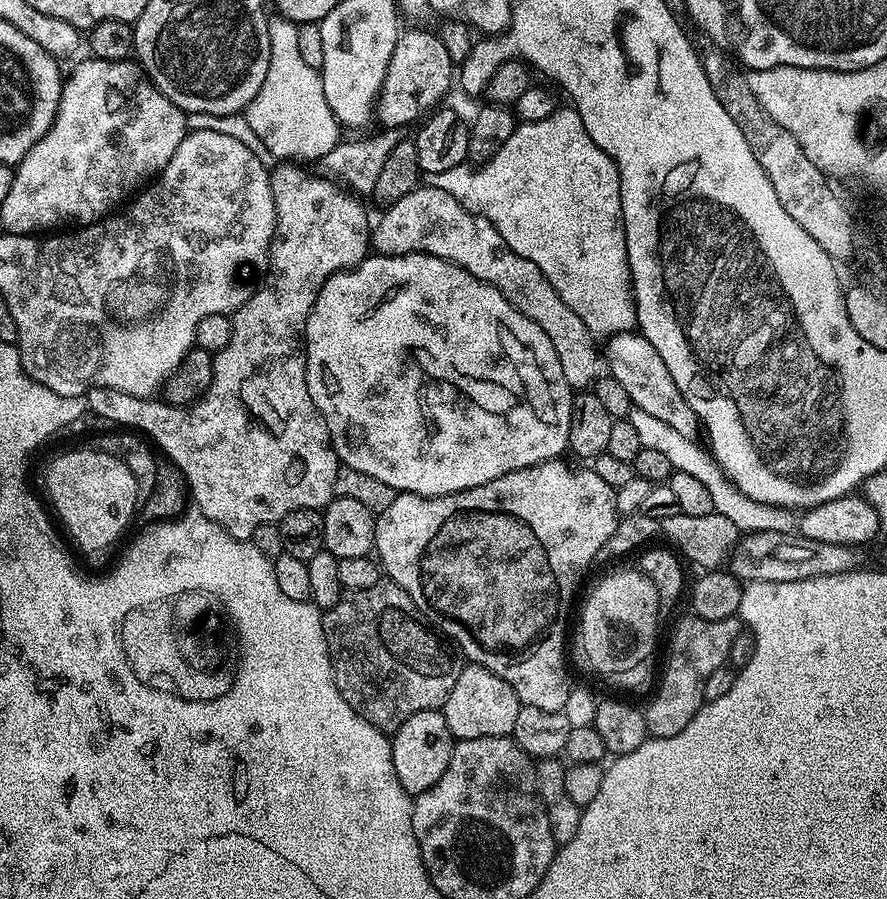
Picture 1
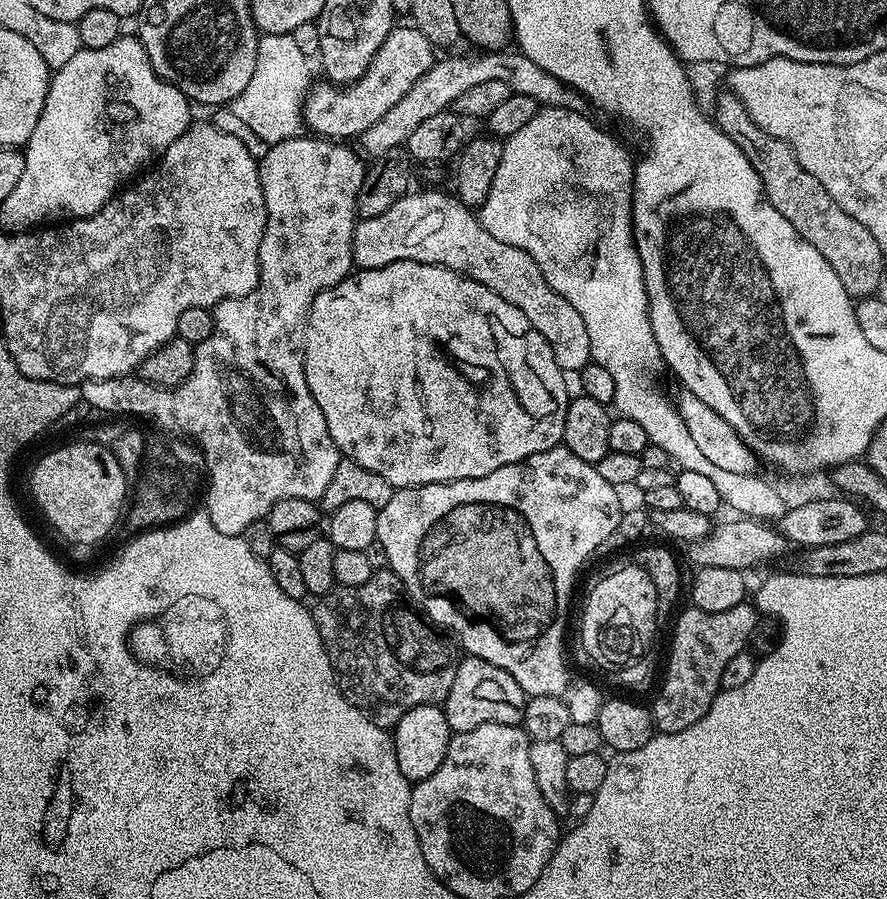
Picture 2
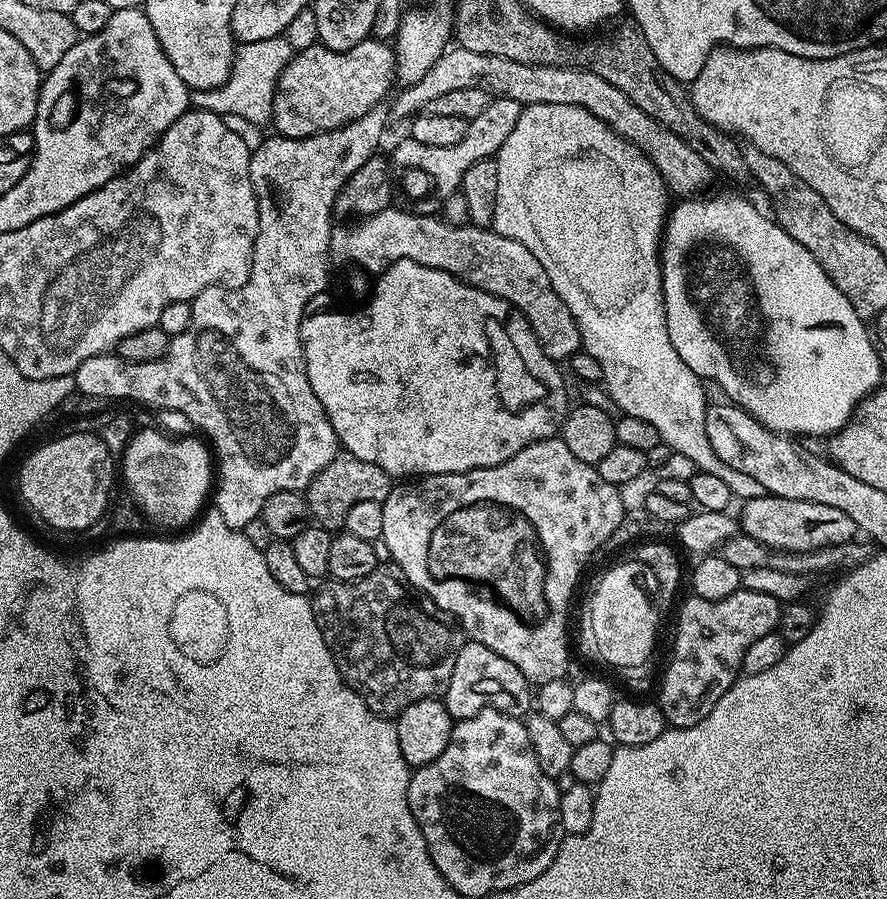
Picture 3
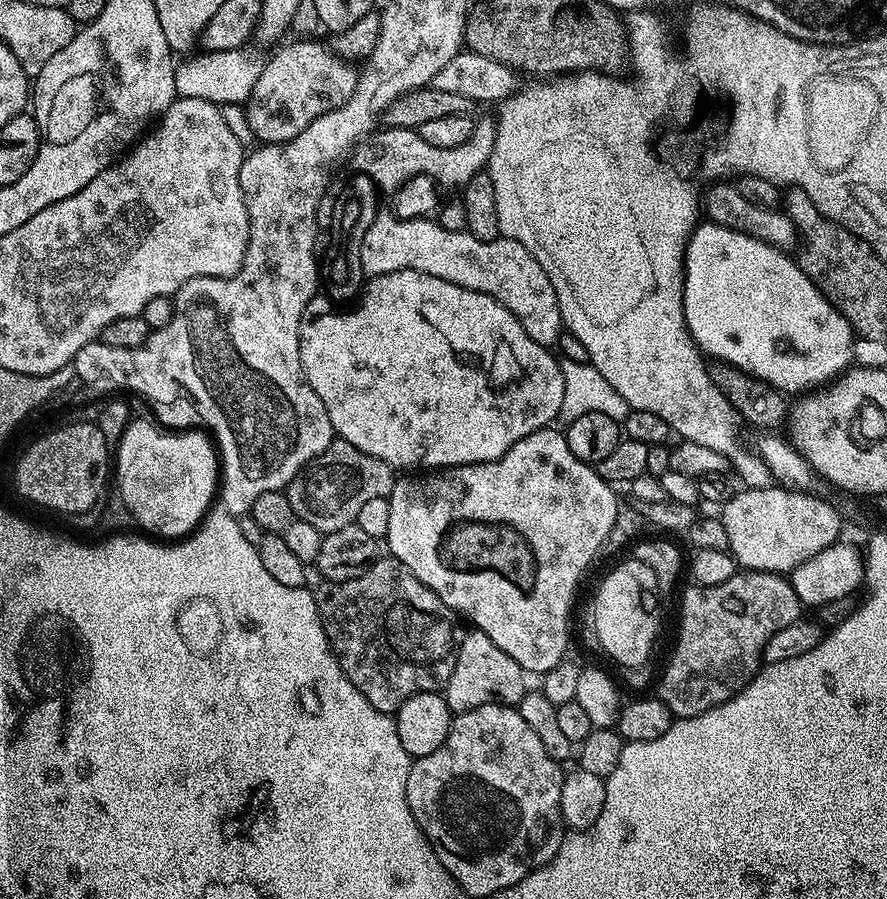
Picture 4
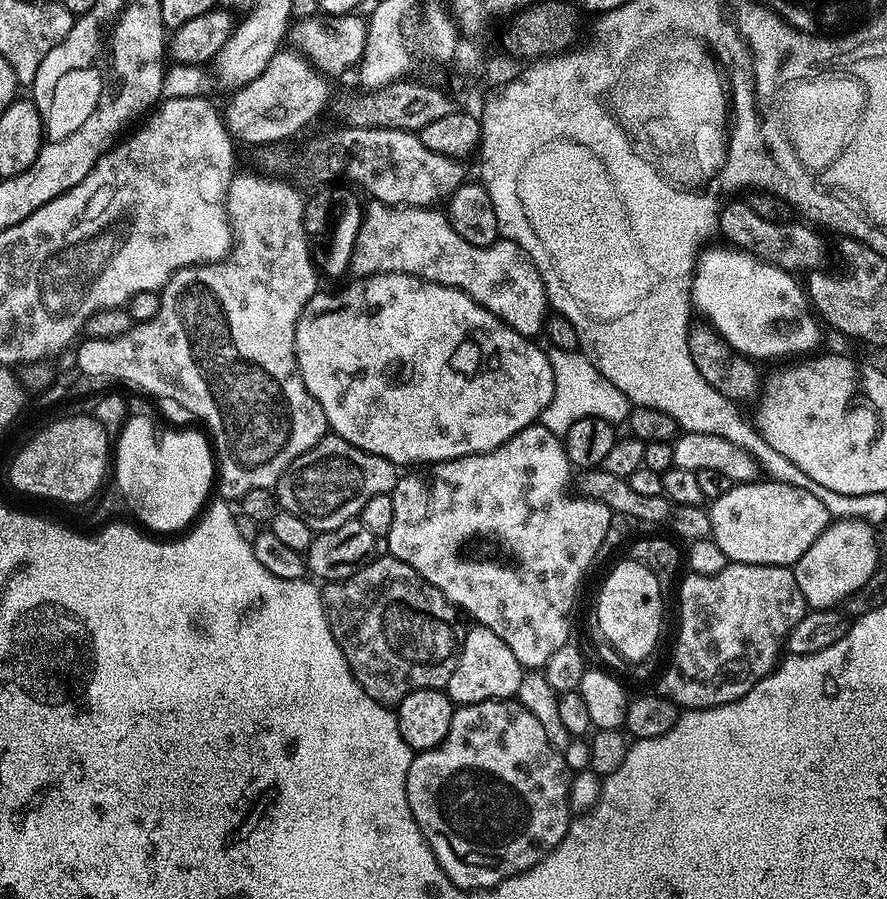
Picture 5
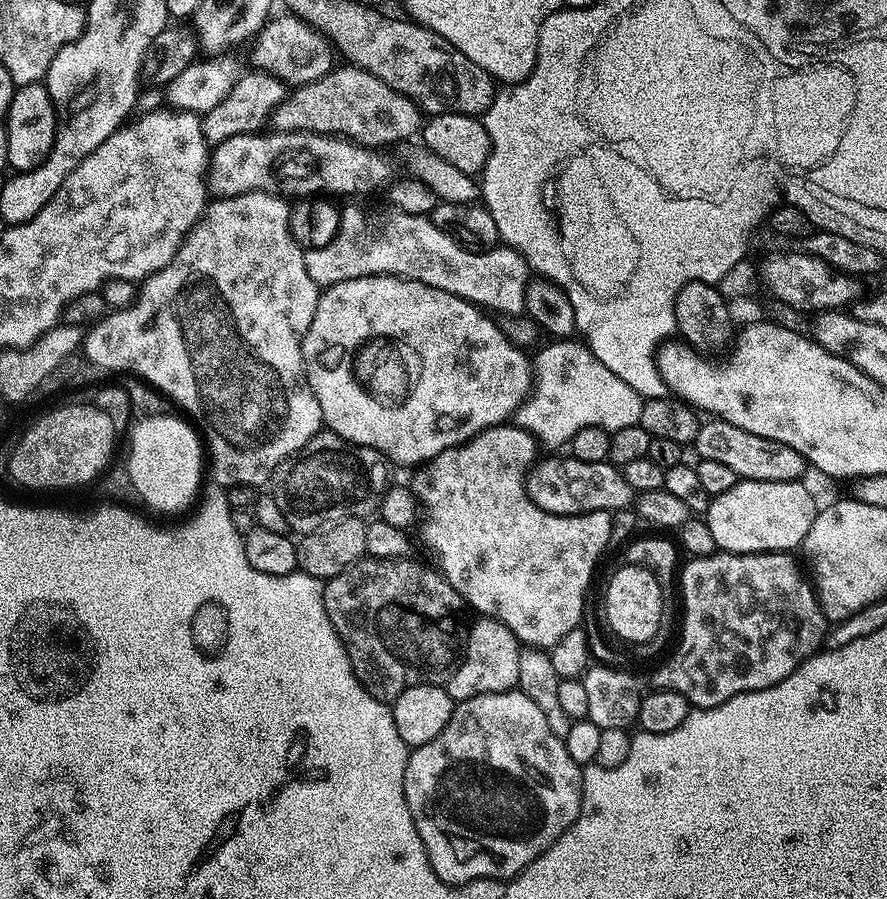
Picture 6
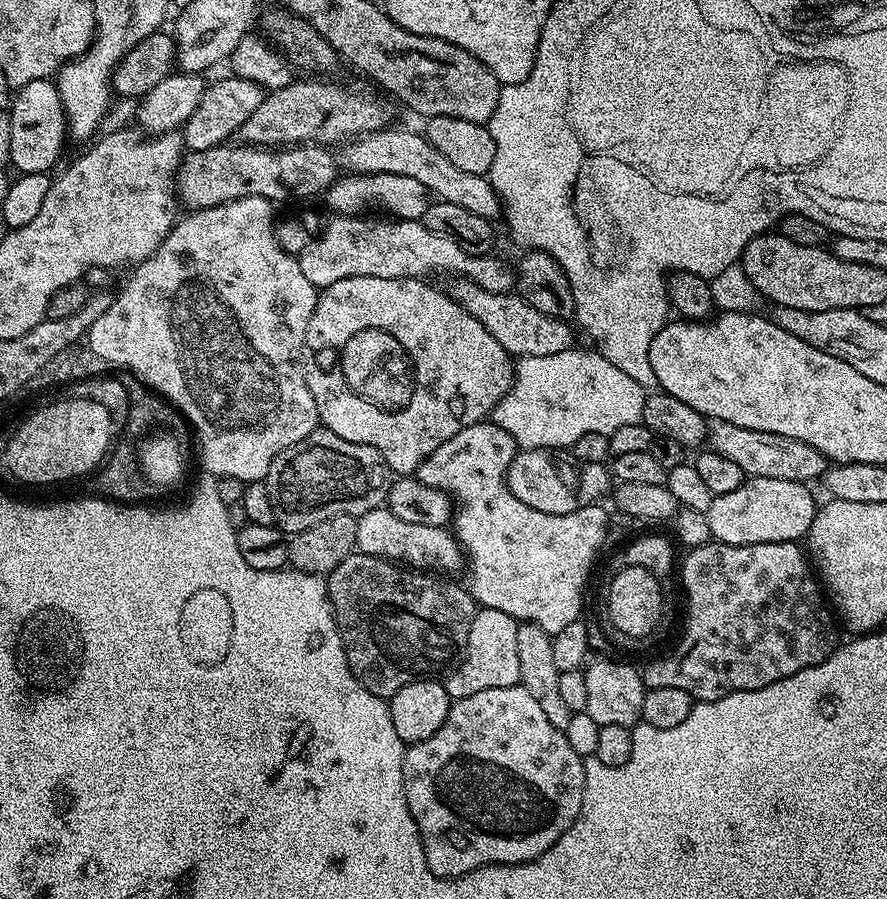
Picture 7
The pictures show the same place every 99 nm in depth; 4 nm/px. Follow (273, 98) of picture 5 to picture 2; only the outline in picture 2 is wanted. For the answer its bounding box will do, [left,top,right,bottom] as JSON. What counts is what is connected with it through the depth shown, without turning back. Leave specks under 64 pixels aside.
[304,26,437,142]

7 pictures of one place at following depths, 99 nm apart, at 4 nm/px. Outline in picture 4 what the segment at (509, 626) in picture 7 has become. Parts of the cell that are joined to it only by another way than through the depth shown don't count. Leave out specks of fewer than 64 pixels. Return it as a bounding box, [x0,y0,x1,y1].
[442,630,526,714]

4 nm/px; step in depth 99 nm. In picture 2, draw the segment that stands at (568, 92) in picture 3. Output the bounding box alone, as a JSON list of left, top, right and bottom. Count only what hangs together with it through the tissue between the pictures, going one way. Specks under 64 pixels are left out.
[359,50,586,157]

